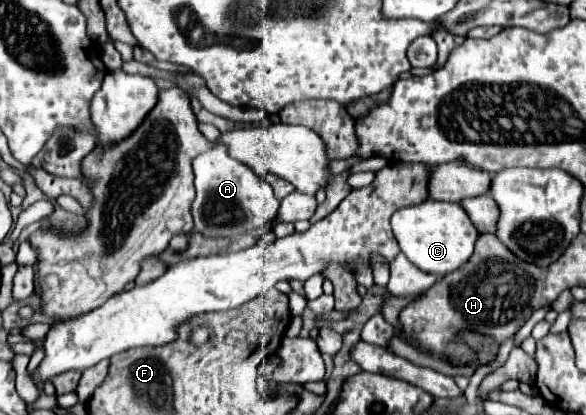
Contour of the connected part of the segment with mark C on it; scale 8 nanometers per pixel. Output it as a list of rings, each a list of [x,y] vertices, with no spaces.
[[[425,200],[419,206],[407,206],[397,210],[391,216],[391,226],[399,248],[409,258],[409,262],[423,272],[439,276],[445,276],[465,264],[473,254],[473,246],[479,236],[477,228],[473,228],[467,212],[463,212],[459,204],[435,200]]]

